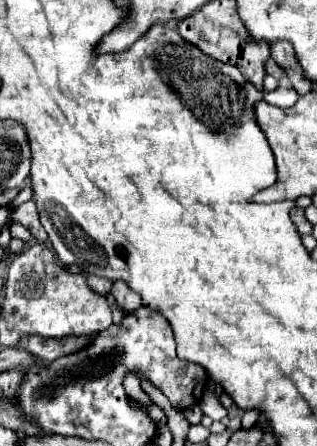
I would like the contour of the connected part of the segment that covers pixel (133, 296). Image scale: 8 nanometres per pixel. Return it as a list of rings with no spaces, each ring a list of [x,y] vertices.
[[[116,280],[116,282],[114,282],[114,286],[112,286],[112,296],[116,298],[118,306],[124,308],[126,312],[132,312],[132,310],[136,310],[136,308],[142,306],[140,296],[138,296],[136,292],[132,292],[122,280]]]

